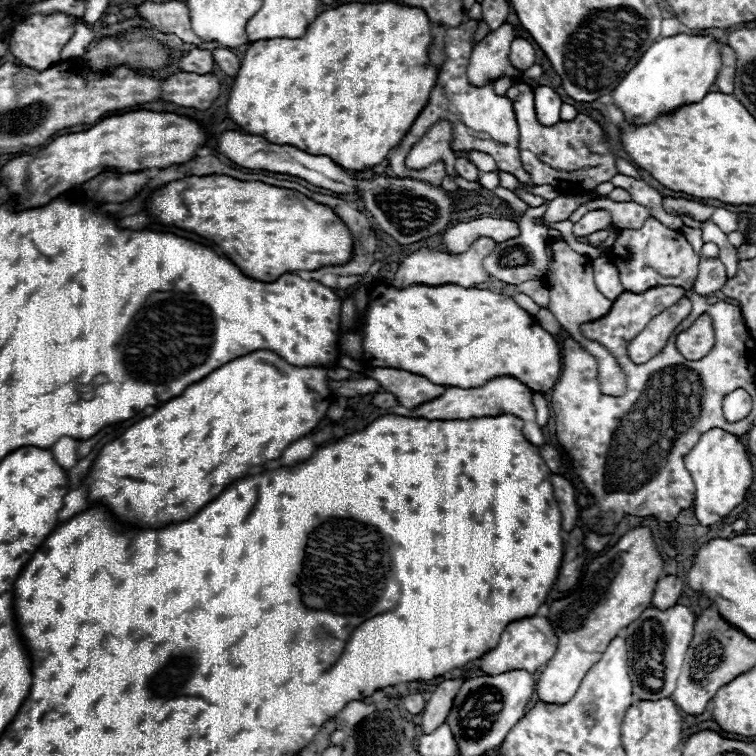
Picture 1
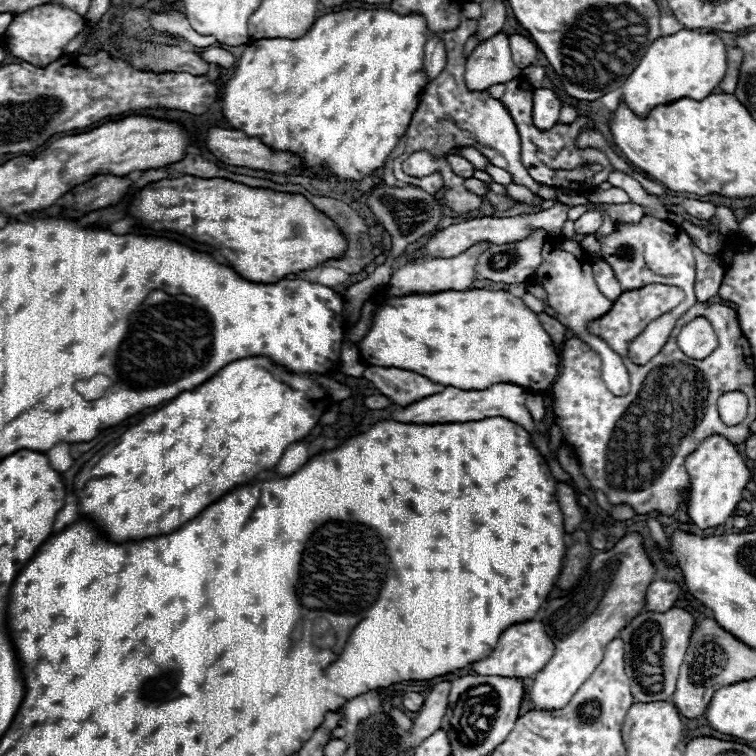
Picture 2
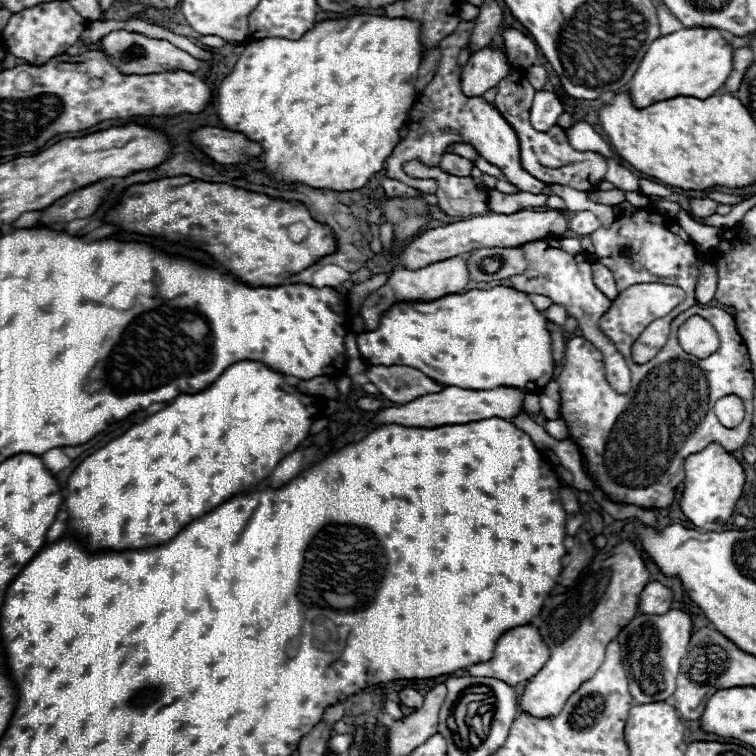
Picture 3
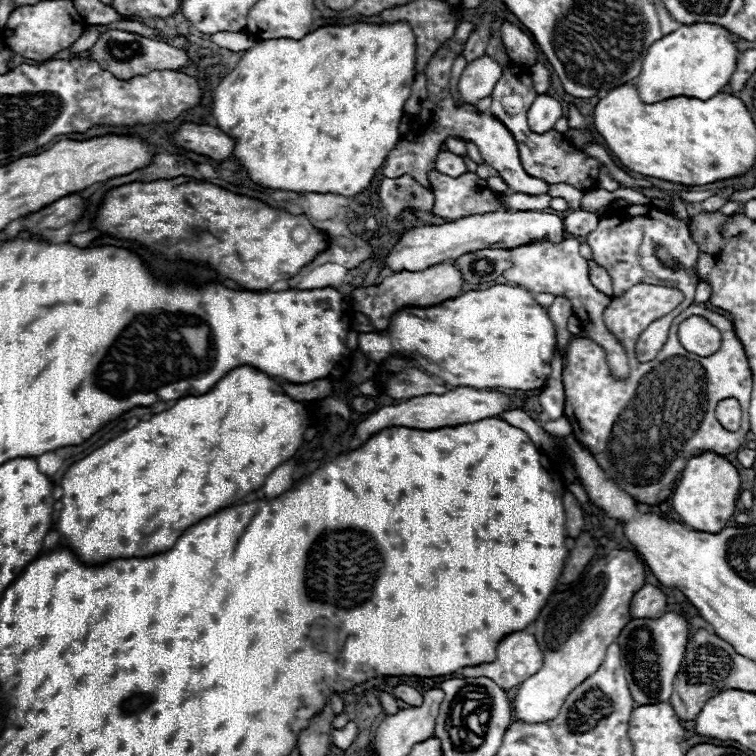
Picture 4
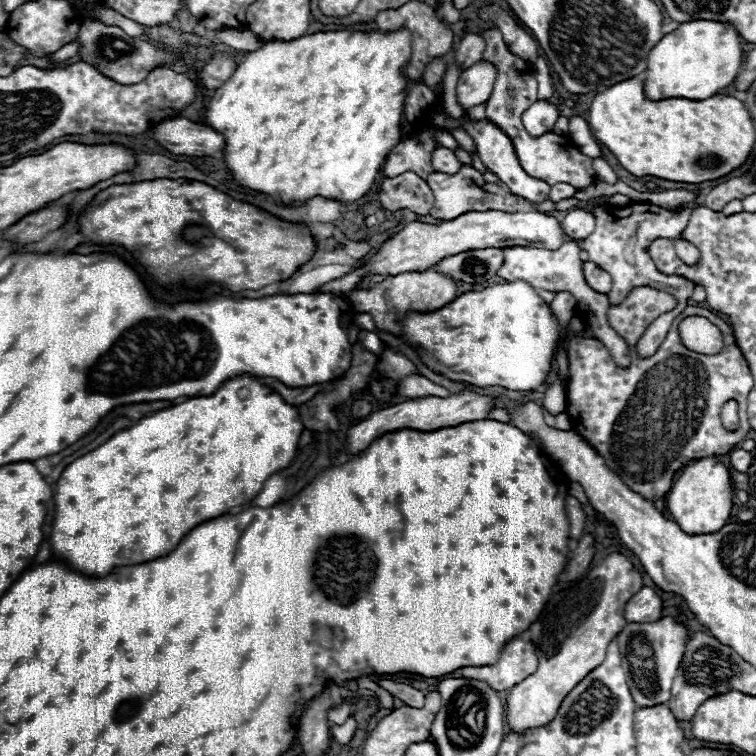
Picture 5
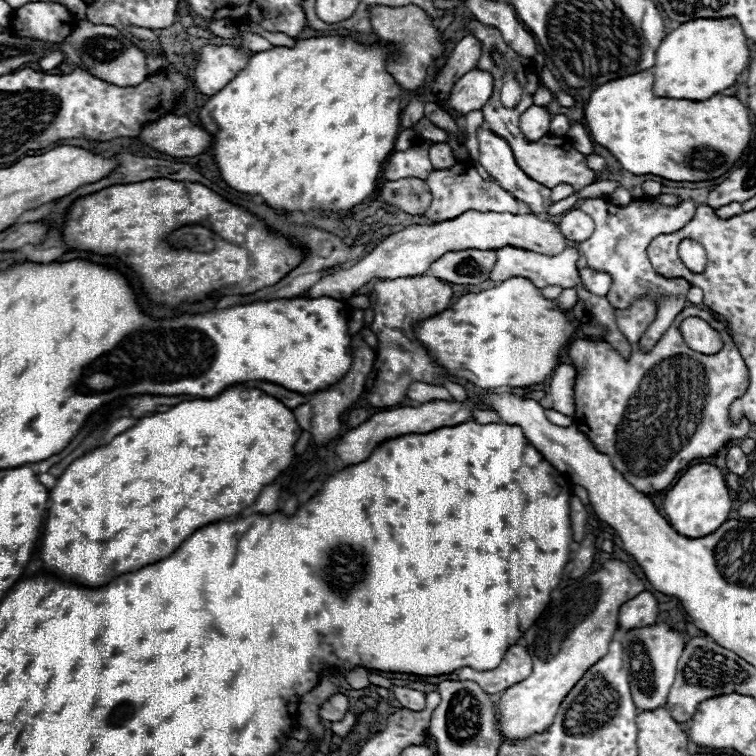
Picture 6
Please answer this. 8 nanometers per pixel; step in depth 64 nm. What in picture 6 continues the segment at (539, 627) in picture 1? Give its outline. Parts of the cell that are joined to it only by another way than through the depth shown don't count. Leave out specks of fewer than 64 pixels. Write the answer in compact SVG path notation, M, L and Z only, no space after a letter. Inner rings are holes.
M514 644L506 650L504 660L498 668L494 670L470 670L470 668L460 668L456 670L456 676L460 682L476 682L484 692L488 694L498 694L504 692L506 688L522 682L528 674L532 672L532 660L526 648Z

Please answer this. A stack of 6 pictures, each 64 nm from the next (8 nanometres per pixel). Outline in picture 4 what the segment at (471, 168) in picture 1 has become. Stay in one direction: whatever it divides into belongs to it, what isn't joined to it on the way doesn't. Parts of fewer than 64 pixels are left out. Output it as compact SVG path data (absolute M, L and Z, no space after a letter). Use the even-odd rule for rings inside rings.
M442 150L442 152L438 152L438 156L436 156L436 166L434 166L434 170L456 178L456 176L464 174L468 168L466 168L466 164L464 164L464 160L462 160L460 156L456 156L456 154L448 152L448 150Z

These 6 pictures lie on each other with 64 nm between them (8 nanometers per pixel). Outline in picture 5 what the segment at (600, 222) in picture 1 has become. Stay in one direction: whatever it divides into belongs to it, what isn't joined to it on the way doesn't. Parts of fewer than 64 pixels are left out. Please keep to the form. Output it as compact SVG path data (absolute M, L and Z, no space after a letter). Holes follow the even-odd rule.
M580 208L570 210L560 224L562 224L562 232L572 240L584 240L594 232L594 216Z

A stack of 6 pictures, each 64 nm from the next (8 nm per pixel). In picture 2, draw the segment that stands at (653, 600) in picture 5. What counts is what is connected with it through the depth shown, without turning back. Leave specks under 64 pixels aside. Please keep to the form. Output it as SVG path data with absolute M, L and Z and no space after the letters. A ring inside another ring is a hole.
M654 580L646 590L644 610L648 610L648 612L666 612L674 606L678 594L680 594L680 588L678 588L676 582Z

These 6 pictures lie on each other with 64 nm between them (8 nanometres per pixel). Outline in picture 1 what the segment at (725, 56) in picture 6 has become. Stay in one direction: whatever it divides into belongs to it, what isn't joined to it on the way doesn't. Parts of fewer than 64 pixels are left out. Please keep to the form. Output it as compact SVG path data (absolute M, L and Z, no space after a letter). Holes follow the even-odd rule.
M676 34L670 38L658 38L642 56L642 60L626 74L622 84L614 90L614 102L624 112L624 118L634 124L648 124L658 114L670 112L682 104L700 102L716 84L716 78L722 68L720 42L714 36L696 36L696 34Z

